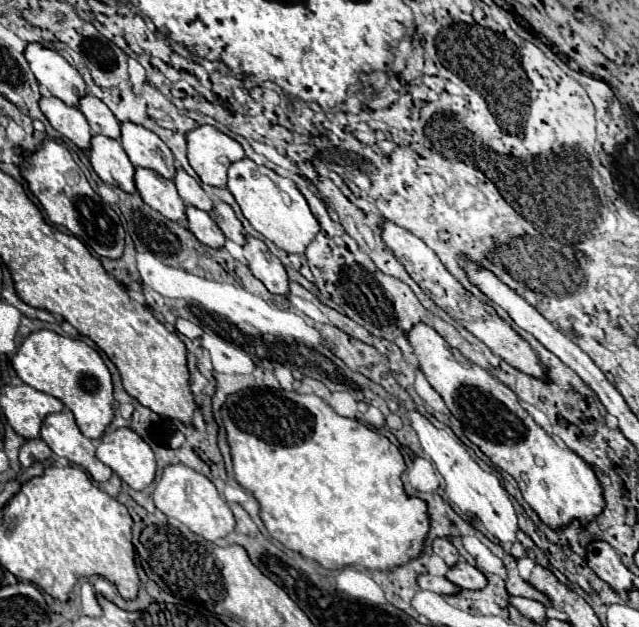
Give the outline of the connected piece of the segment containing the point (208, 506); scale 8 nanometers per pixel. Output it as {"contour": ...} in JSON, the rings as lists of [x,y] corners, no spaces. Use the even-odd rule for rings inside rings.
{"contour":[[[169,464],[163,468],[161,480],[157,482],[155,492],[153,492],[153,502],[165,516],[177,518],[191,532],[195,532],[195,534],[199,534],[211,542],[216,540],[213,544],[219,548],[225,547],[222,545],[226,542],[223,536],[227,536],[235,528],[233,512],[227,506],[227,502],[219,496],[213,482],[207,476],[203,476],[201,472],[197,472],[185,464]]]}

